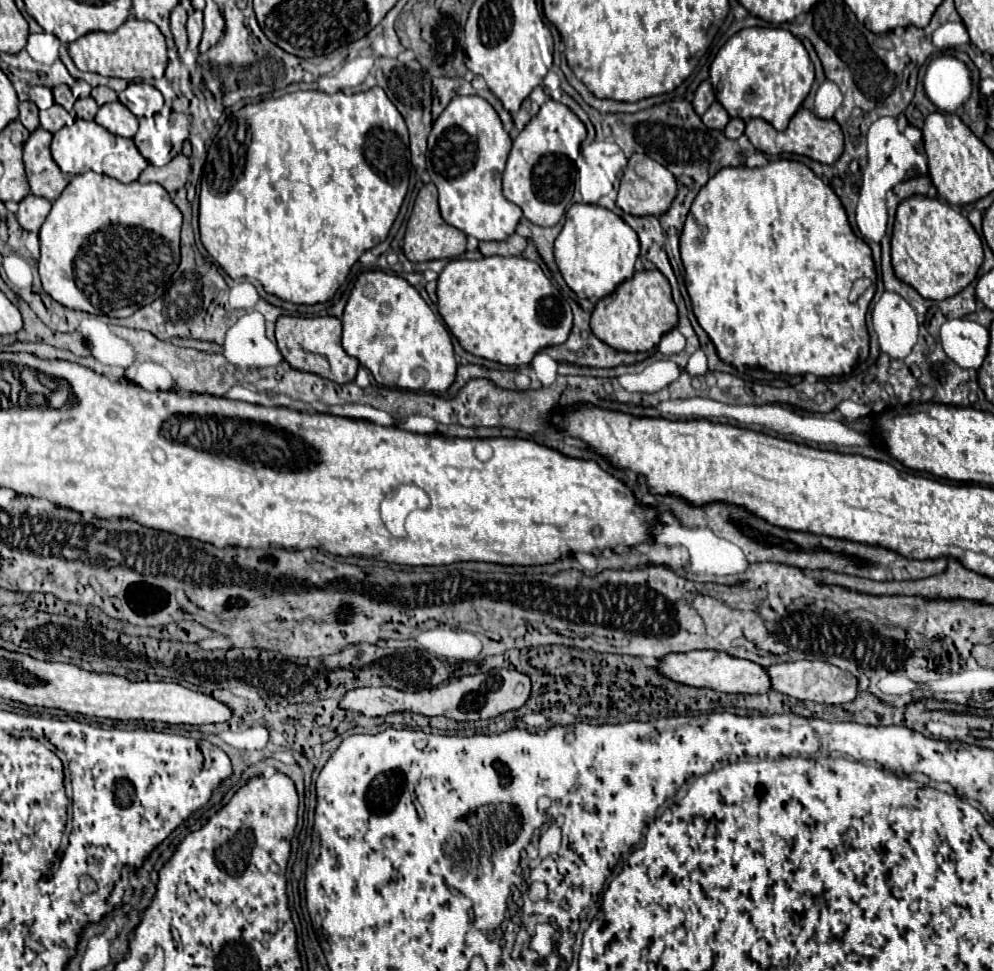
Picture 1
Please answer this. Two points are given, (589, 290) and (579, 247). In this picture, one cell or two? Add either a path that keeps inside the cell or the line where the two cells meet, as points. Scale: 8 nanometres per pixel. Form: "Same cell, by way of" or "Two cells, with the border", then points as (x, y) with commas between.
Same cell, by way of (582, 275), (578, 266)

